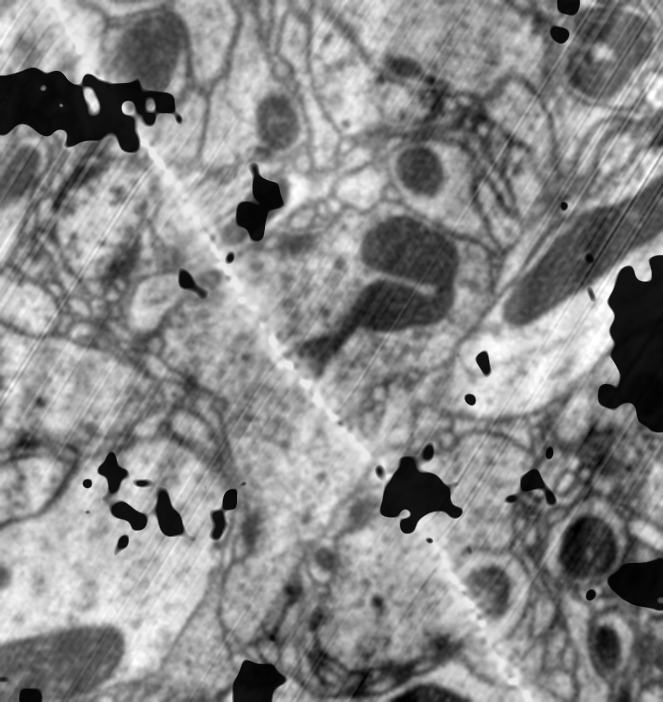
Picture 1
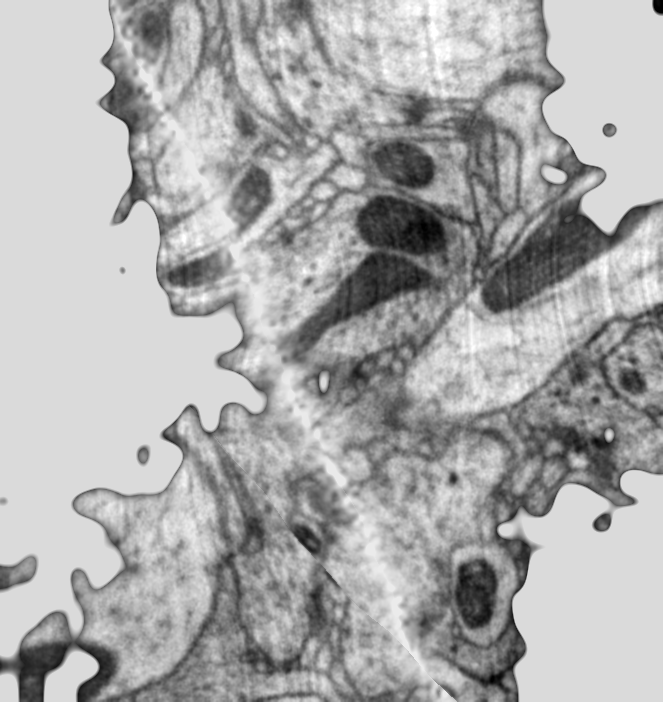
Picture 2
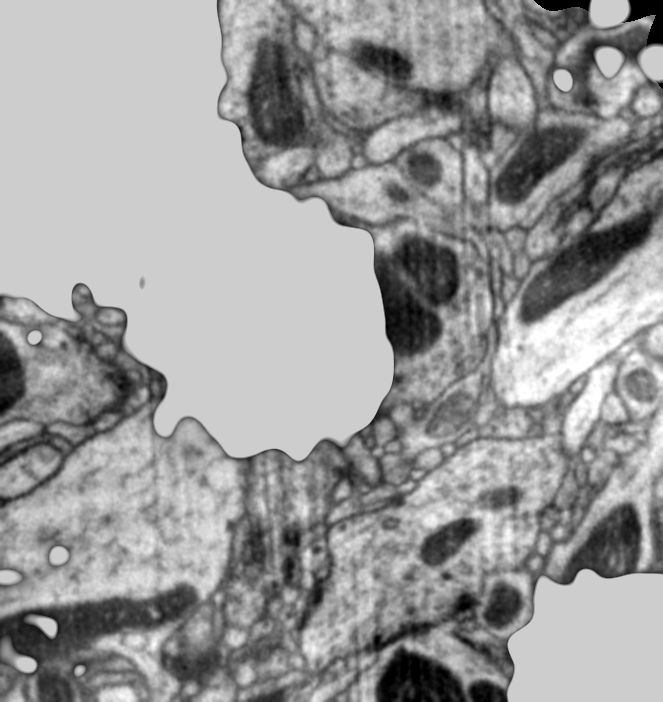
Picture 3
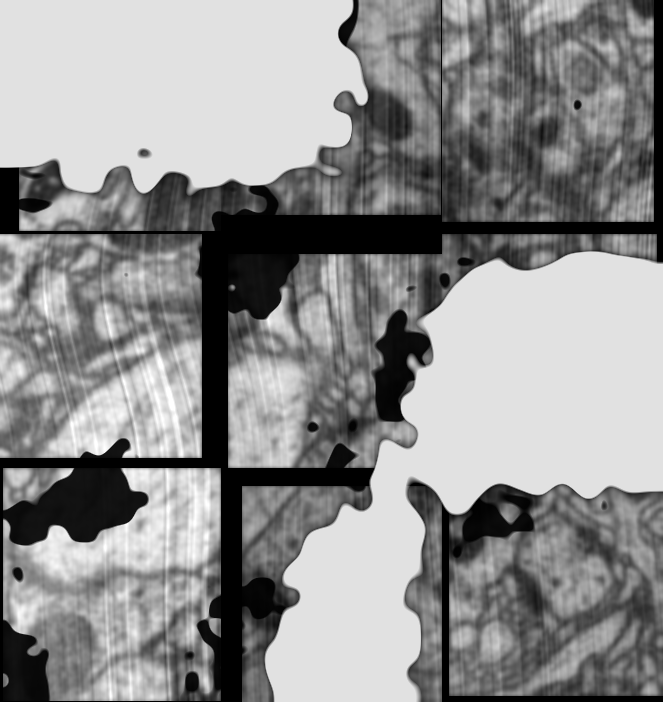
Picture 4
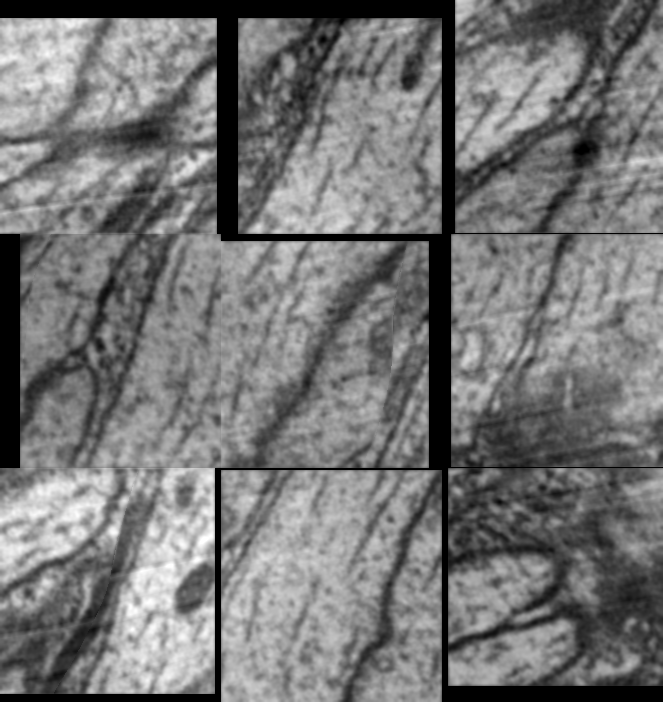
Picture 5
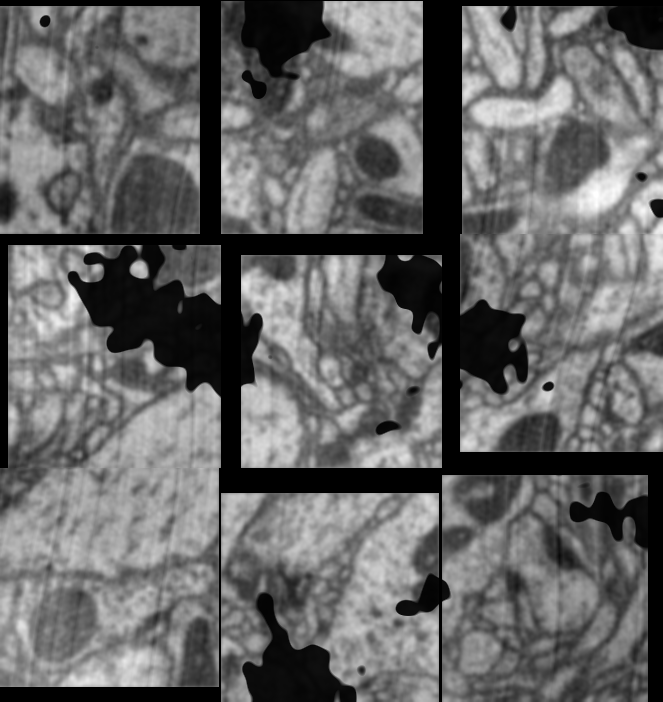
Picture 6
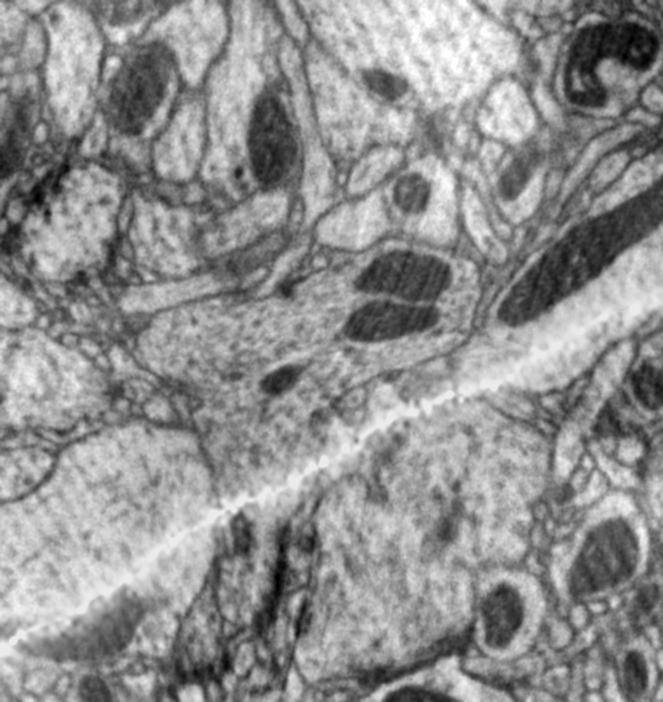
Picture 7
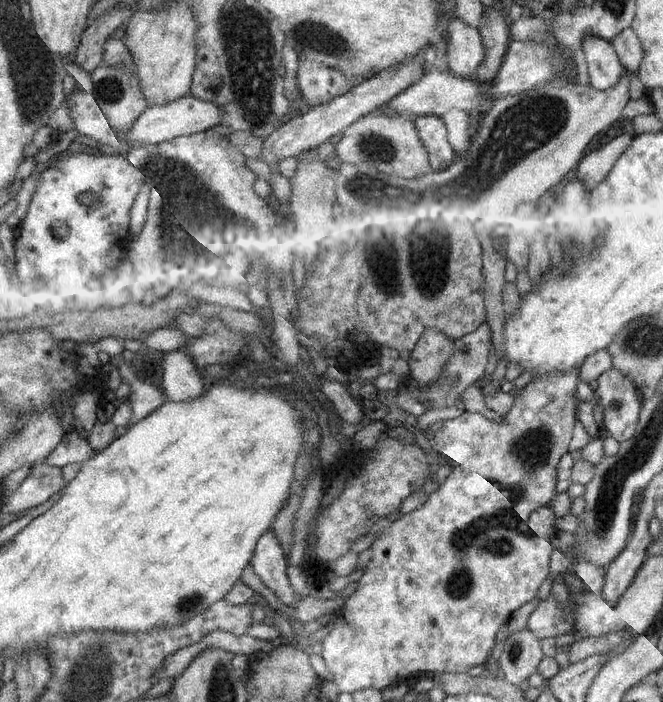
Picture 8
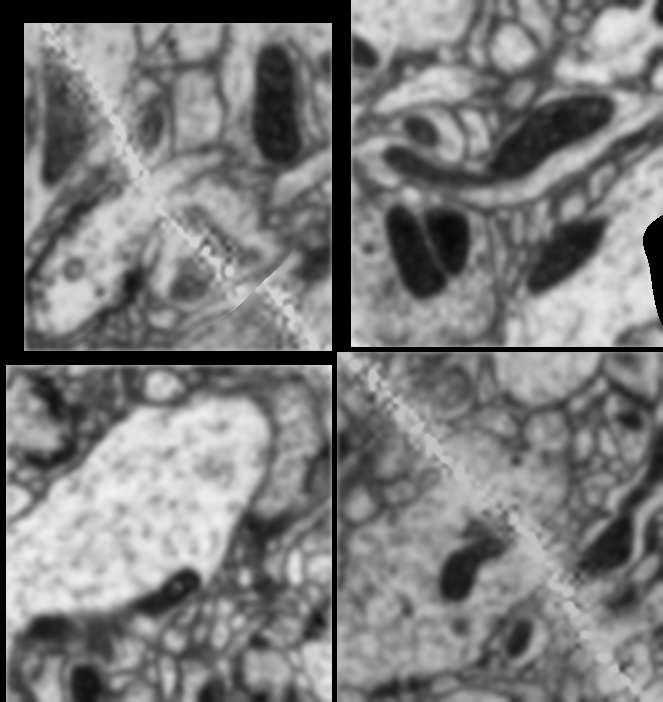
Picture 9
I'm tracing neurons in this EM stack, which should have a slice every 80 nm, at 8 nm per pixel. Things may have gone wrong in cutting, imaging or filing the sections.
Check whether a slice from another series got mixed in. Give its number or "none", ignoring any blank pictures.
5

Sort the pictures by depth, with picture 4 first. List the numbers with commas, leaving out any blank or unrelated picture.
4, 6, 8, 9, 3, 7, 1, 2

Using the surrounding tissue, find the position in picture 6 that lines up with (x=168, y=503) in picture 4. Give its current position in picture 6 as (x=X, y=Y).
(x=165, y=486)

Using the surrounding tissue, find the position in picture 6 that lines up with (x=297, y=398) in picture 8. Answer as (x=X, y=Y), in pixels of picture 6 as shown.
(x=289, y=398)

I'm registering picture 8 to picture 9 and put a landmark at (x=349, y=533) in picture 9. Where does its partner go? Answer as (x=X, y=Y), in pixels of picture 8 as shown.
(x=364, y=542)

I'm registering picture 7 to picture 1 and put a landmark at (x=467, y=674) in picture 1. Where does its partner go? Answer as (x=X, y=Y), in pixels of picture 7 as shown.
(x=458, y=674)

